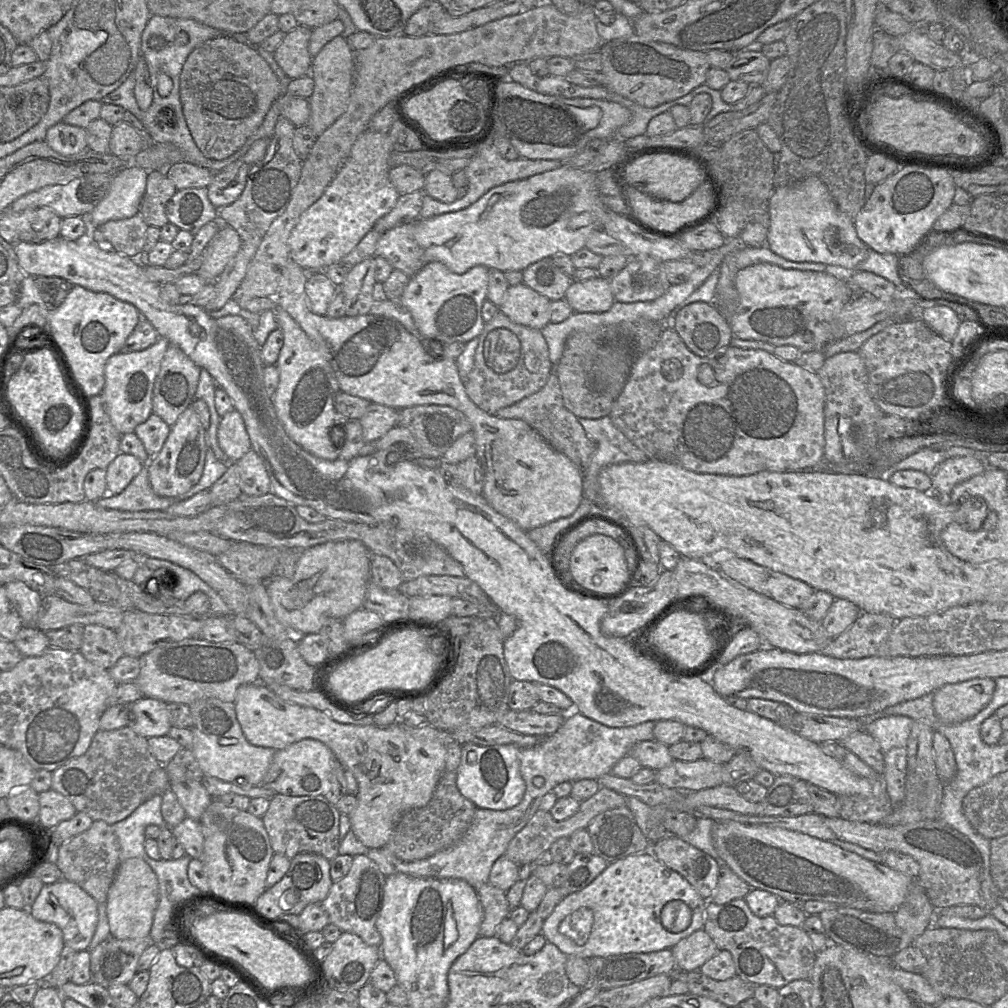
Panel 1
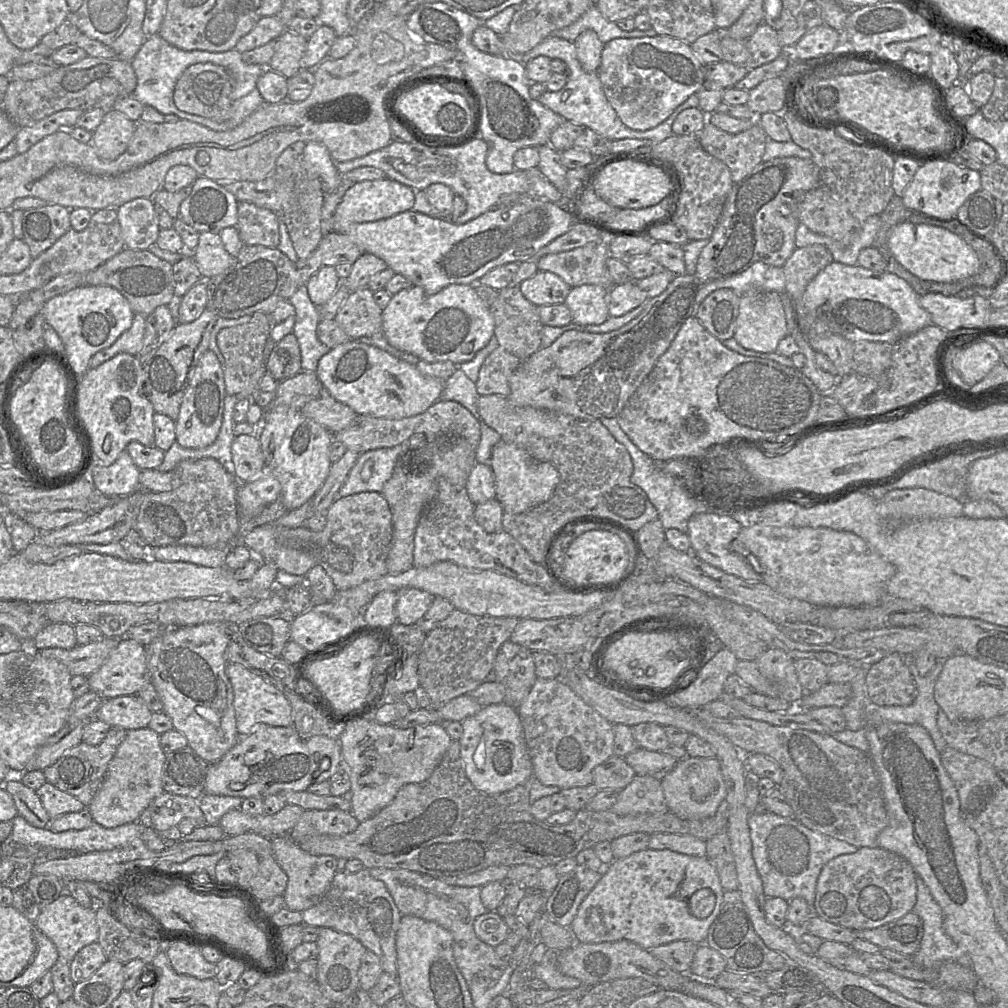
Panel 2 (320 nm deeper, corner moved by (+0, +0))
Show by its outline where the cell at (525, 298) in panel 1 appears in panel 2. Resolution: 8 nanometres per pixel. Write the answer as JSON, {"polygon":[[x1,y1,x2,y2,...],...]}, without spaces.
{"polygon":[[538,271,521,282,519,289,527,300,539,307,564,303,572,287,553,272]]}

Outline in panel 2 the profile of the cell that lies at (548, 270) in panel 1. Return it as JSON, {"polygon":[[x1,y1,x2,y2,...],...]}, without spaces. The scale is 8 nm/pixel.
{"polygon":[[603,235,601,241,542,256,536,261,538,270,553,272,572,288,593,284,610,289,613,284,607,268,608,238,610,237]]}

